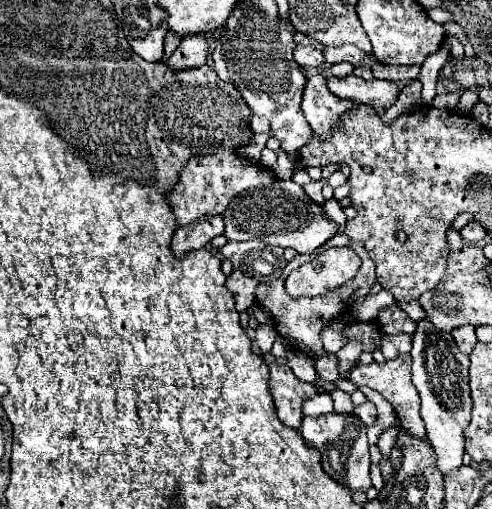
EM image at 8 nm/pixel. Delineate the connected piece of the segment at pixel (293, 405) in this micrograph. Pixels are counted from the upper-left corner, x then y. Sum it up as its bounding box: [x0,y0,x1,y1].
[268,362,316,428]

